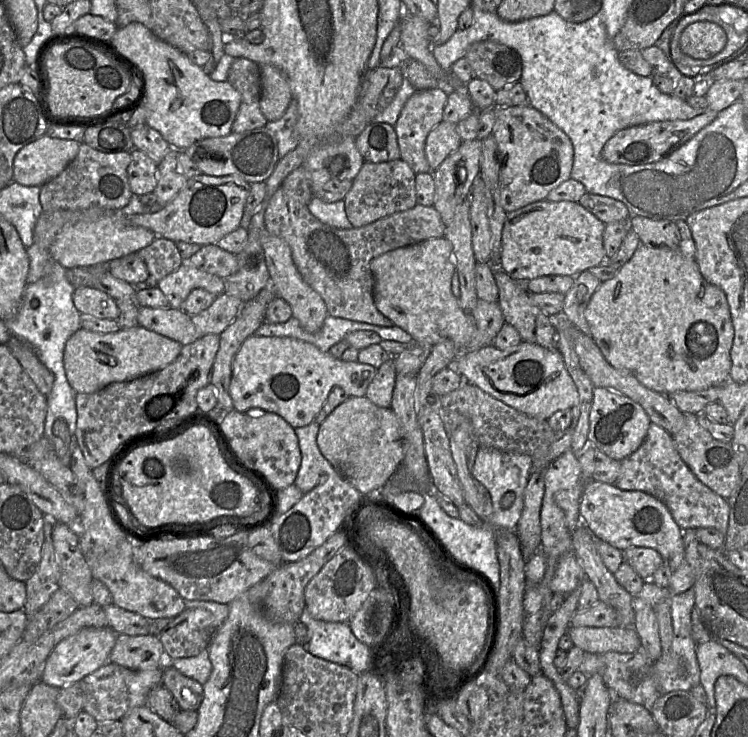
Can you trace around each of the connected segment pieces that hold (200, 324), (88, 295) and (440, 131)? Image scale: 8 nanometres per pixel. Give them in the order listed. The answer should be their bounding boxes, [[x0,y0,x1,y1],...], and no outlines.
[[191,292,242,338],[73,287,119,320],[425,120,462,171]]

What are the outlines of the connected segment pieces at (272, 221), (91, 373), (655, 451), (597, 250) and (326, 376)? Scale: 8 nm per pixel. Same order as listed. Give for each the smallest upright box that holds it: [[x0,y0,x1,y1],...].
[[264,187,447,327],[63,326,182,393],[615,423,729,533],[501,199,607,280],[229,336,376,428]]

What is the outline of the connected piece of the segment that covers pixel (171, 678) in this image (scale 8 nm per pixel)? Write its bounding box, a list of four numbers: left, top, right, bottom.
[162,666,203,710]

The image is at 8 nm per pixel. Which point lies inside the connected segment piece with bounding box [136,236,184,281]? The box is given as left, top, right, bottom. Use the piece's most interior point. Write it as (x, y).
(162, 257)

